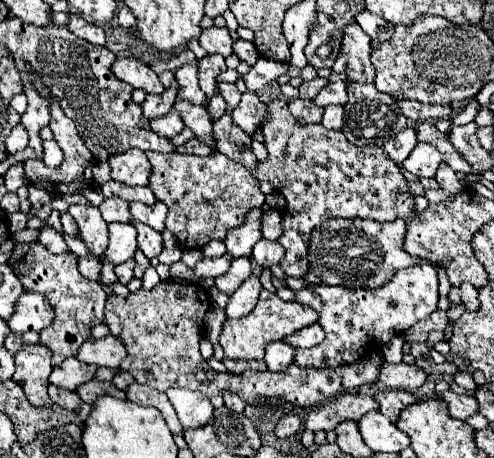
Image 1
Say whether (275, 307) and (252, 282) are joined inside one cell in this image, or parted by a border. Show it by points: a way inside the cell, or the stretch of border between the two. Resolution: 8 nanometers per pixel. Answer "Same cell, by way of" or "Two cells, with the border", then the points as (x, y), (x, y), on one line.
Two cells, with the border (227, 320), (241, 319), (244, 318), (246, 315), (249, 315), (254, 310), (254, 307), (256, 307), (260, 291), (263, 289)

